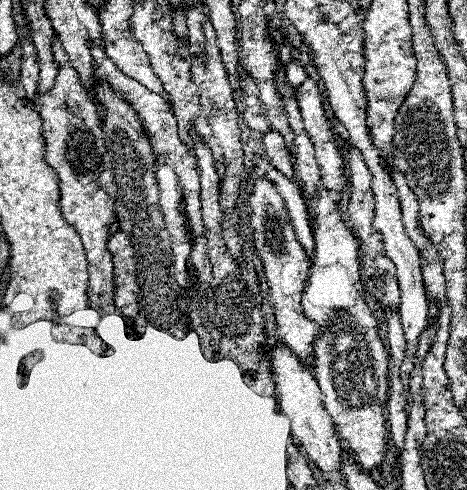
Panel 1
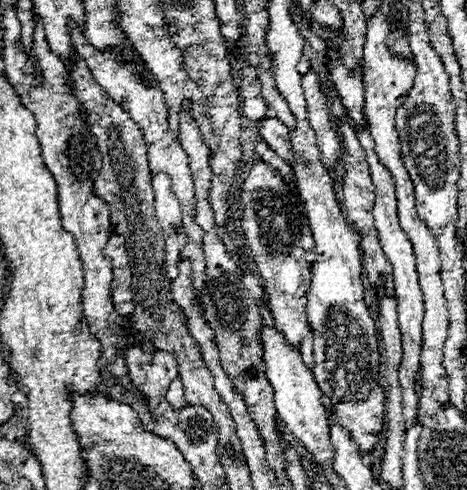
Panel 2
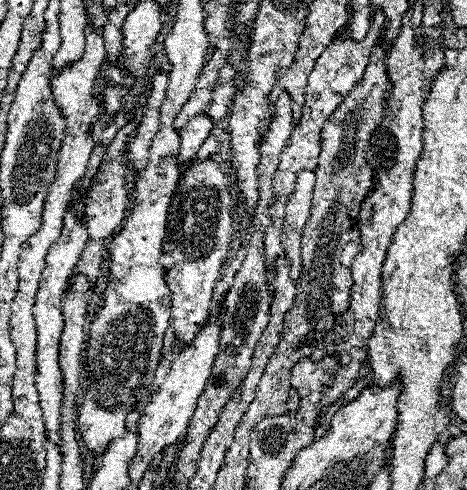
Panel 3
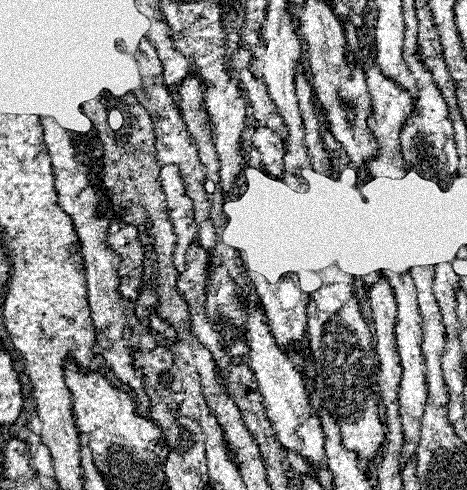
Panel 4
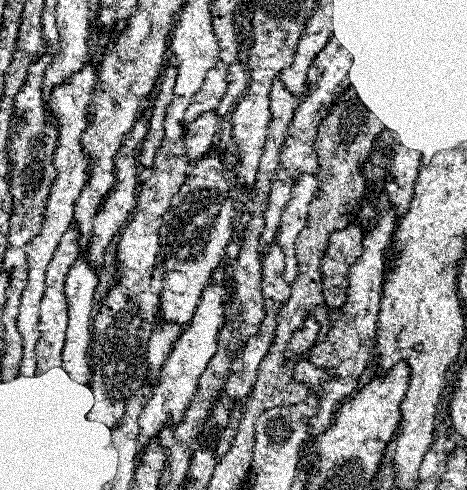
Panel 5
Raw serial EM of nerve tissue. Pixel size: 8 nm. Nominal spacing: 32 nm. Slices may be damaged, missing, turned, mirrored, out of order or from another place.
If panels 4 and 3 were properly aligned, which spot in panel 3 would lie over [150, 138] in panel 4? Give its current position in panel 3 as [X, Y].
[324, 145]

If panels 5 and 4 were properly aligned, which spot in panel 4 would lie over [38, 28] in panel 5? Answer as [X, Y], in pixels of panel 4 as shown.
[420, 37]

